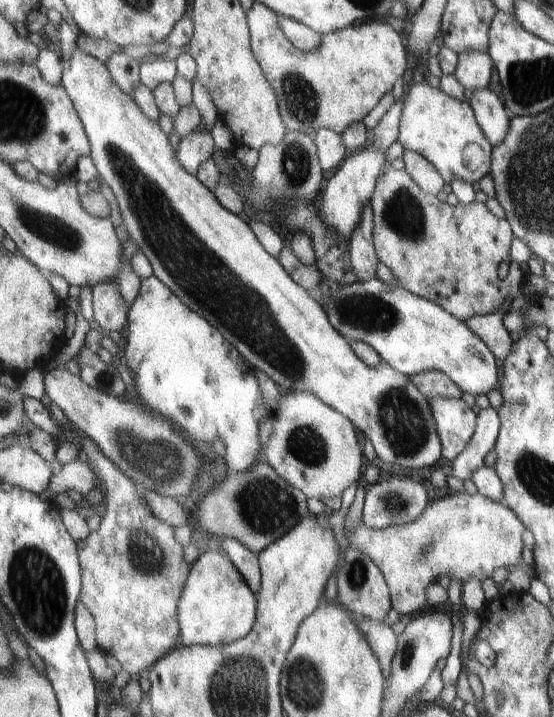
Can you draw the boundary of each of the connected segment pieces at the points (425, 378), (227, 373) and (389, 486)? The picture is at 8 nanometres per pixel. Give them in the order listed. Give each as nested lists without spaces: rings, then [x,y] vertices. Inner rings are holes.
[[[425,371],[409,378],[427,398],[463,398],[463,390],[443,371]]]
[[[155,275],[142,280],[139,296],[128,309],[127,326],[129,336],[124,358],[132,370],[139,402],[174,422],[190,440],[201,440],[201,448],[209,448],[213,440],[221,440],[225,444],[224,460],[229,471],[242,473],[253,468],[262,454],[259,426],[261,420],[269,415],[254,364],[241,356],[235,345],[210,320],[189,308]]]
[[[397,475],[381,477],[380,480],[366,490],[362,522],[374,529],[402,525],[417,520],[429,504],[427,490],[410,478],[398,478]]]

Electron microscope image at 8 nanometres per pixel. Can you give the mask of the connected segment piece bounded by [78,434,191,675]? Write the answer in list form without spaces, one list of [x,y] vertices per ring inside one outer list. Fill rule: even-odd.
[[[82,434],[81,450],[84,458],[91,462],[96,476],[103,485],[104,499],[100,513],[99,530],[92,532],[89,539],[78,543],[78,553],[82,564],[82,595],[85,606],[97,620],[98,646],[104,653],[112,655],[129,674],[143,675],[181,644],[181,625],[179,622],[179,599],[190,575],[191,565],[185,562],[183,546],[175,540],[173,527],[154,515],[150,505],[137,490],[131,480],[107,455],[99,445]]]

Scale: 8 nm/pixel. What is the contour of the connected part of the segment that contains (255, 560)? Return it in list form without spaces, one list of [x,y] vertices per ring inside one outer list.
[[[226,538],[223,542],[223,551],[239,569],[247,584],[254,590],[259,598],[262,589],[262,570],[258,554],[249,550],[241,541]]]

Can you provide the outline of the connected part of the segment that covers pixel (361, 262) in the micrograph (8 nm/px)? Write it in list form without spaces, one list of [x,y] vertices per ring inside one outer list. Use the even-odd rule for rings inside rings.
[[[371,205],[366,206],[362,222],[349,240],[352,271],[359,281],[368,281],[377,276],[380,263],[374,245],[374,212]]]

